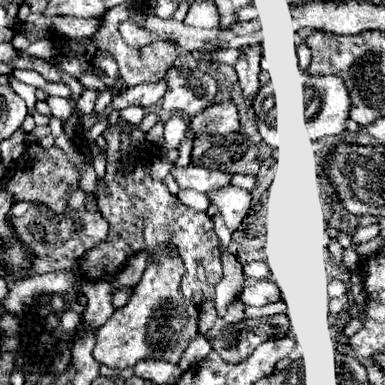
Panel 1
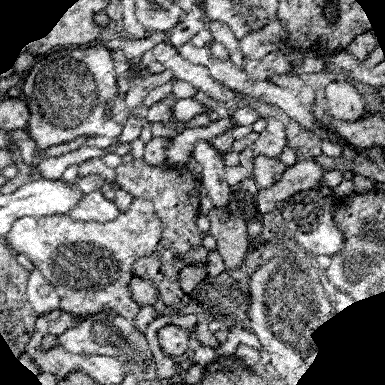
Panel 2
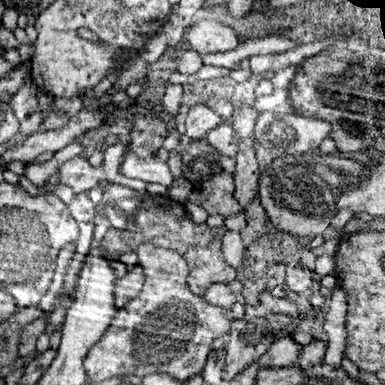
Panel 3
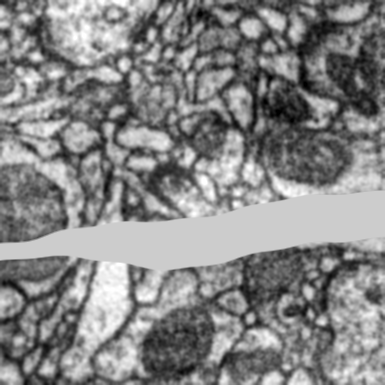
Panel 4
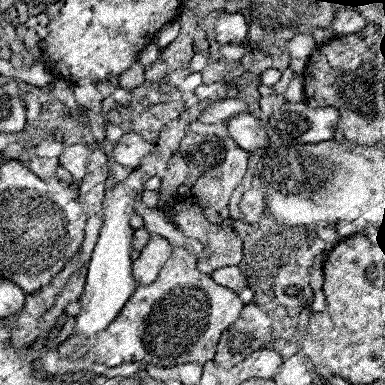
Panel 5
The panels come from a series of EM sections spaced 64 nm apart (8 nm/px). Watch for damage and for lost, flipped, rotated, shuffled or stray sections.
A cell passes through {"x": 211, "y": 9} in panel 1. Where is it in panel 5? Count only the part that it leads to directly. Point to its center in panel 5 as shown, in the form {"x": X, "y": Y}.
{"x": 232, "y": 29}

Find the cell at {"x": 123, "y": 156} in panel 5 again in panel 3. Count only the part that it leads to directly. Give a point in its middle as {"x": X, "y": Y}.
{"x": 149, "y": 170}

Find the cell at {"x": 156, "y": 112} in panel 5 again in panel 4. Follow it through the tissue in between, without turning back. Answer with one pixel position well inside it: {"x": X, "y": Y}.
{"x": 150, "y": 104}

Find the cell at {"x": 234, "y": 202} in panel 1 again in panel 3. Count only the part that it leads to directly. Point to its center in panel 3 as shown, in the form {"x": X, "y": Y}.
{"x": 216, "y": 196}

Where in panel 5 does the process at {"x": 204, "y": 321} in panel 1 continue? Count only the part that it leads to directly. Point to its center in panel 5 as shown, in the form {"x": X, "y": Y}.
{"x": 228, "y": 277}

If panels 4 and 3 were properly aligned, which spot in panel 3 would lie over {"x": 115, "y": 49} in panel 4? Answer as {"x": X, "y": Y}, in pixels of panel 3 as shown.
{"x": 105, "y": 79}

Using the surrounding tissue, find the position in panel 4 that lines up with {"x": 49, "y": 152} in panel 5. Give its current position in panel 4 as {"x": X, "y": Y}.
{"x": 46, "y": 126}

